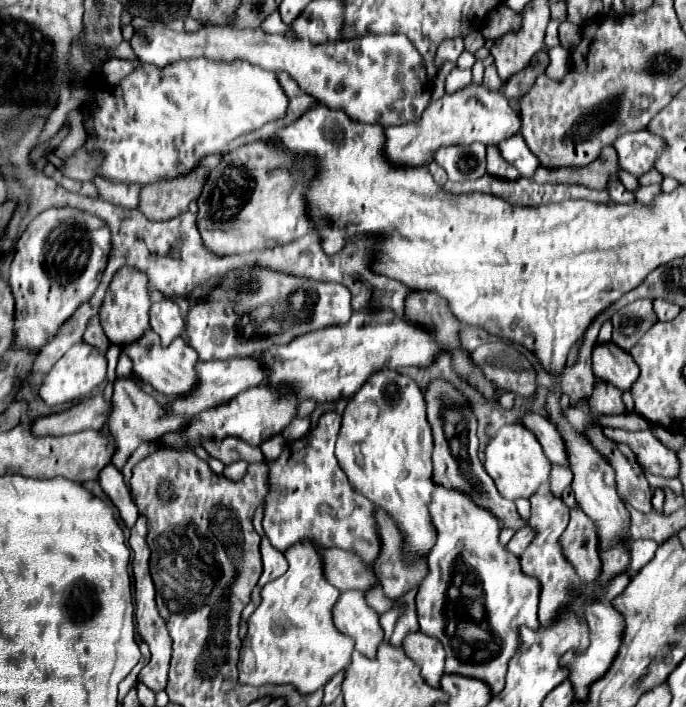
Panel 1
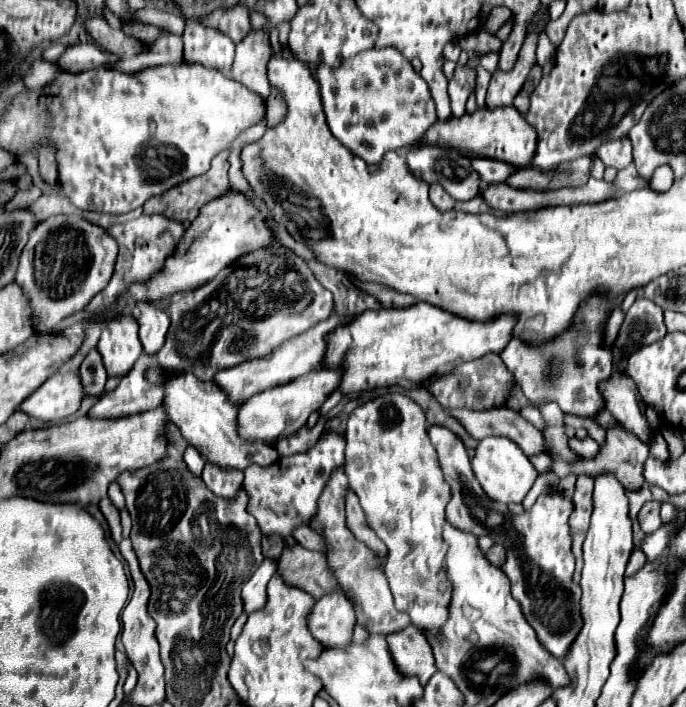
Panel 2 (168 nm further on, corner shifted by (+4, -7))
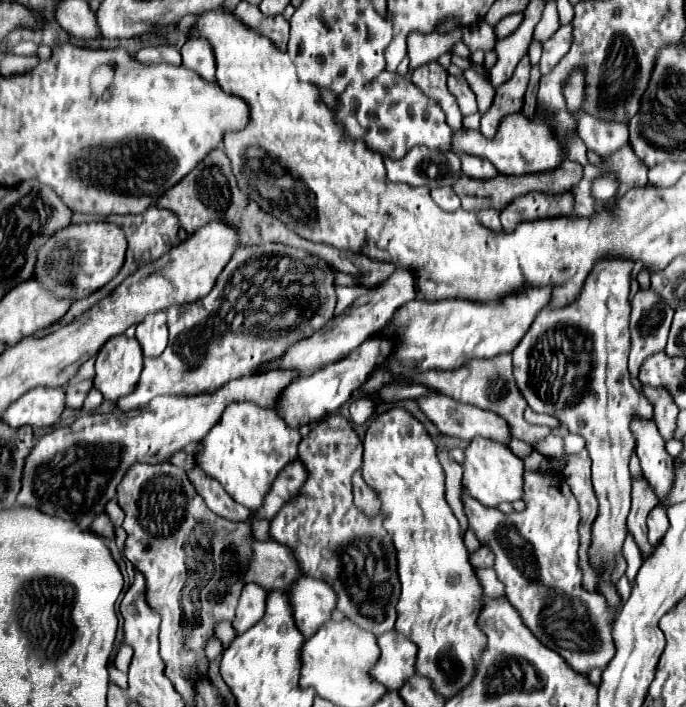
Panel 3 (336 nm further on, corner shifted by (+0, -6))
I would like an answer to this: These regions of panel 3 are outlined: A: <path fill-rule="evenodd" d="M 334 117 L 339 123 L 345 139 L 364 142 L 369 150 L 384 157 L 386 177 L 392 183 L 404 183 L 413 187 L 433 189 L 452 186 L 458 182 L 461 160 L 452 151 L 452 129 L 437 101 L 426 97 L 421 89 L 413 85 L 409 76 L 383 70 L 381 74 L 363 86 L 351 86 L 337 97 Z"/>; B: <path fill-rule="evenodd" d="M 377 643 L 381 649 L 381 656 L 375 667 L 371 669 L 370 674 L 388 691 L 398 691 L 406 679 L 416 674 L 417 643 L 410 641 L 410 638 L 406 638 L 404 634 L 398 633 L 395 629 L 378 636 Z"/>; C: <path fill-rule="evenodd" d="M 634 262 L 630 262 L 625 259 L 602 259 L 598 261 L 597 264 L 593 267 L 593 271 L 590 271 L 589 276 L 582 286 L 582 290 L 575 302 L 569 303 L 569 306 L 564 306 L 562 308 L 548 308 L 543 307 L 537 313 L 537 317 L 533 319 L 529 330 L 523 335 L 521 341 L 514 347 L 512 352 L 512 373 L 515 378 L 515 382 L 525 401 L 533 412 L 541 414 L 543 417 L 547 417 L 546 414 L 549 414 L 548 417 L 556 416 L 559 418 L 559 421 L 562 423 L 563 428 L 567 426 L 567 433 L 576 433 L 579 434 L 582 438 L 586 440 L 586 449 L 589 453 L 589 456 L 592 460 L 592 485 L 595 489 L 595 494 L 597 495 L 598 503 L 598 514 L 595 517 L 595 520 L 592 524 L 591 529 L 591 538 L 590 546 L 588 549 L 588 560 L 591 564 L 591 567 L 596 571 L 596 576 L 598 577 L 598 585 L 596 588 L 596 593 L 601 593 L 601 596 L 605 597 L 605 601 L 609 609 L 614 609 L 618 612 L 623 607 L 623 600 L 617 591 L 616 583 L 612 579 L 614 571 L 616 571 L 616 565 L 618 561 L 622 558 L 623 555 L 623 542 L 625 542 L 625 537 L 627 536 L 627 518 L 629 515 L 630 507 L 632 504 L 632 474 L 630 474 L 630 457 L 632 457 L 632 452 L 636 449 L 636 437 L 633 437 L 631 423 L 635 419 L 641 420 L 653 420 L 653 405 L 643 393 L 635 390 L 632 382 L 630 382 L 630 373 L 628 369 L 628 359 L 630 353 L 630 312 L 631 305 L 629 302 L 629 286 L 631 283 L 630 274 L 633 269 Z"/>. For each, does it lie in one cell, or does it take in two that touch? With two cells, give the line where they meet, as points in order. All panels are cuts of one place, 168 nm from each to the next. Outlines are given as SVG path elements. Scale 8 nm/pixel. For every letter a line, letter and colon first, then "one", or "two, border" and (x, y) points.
A: two, border (451, 151), (416, 145), (399, 158), (384, 157)
B: one
C: one

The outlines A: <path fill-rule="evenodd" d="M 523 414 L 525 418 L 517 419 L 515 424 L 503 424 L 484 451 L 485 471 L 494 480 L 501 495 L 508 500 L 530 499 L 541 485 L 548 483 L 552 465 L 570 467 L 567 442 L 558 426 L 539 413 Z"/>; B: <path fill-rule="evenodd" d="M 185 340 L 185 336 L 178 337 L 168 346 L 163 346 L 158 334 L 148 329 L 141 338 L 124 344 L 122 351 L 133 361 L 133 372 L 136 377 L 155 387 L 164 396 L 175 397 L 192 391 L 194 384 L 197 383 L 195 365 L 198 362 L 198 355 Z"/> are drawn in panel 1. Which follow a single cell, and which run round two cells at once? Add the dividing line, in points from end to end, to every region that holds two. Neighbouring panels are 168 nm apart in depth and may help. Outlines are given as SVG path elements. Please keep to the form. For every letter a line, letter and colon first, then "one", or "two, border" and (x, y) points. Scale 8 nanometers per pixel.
A: two, border (520, 418), (534, 433), (544, 456), (551, 465)
B: one

